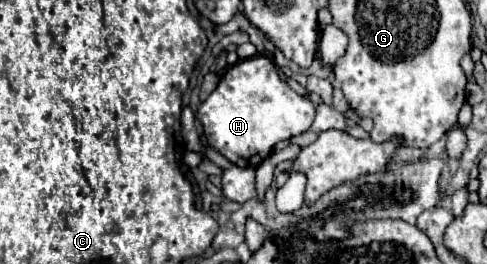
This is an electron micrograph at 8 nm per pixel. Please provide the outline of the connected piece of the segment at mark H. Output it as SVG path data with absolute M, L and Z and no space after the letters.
M254 55L232 65L196 113L208 143L238 167L258 167L276 143L308 131L314 121L312 115L312 101L292 91L280 79L276 65L264 55Z

